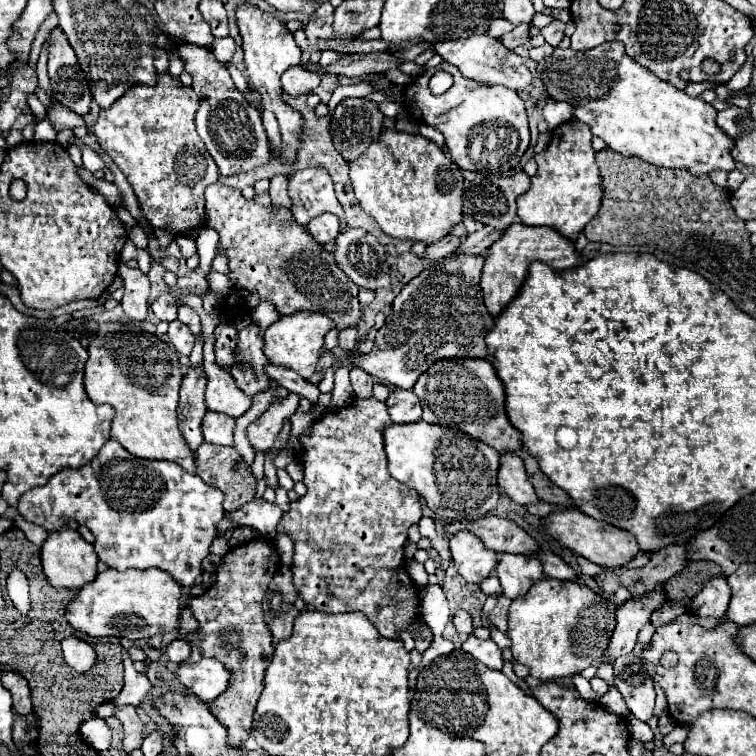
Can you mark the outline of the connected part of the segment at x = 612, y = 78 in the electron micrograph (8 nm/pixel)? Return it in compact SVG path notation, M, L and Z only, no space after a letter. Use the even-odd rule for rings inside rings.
M604 42L588 52L576 52L572 48L556 48L552 56L538 62L538 72L544 82L544 90L552 98L560 98L576 106L576 118L592 128L592 134L602 138L612 150L624 156L640 156L646 162L662 168L684 168L692 174L710 174L714 170L734 170L732 146L734 140L716 124L718 110L702 98L692 98L684 90L660 80L640 64L636 64L624 50L624 44Z

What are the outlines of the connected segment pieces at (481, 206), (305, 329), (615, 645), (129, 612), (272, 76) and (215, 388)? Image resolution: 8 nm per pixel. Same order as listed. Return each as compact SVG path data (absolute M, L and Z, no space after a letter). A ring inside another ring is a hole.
M522 170L516 174L480 174L480 172L464 172L464 214L474 220L488 224L496 230L506 230L516 222L516 198L530 188L530 176Z
M292 314L292 316L282 316L276 320L272 326L268 326L264 334L264 354L266 358L276 364L294 370L302 378L310 378L316 370L316 364L320 360L320 352L324 346L324 334L332 330L332 320L324 318L322 314Z
M660 588L652 590L648 596L640 600L628 600L622 608L616 610L616 628L608 644L608 660L598 664L598 676L612 686L614 680L614 660L622 654L630 654L636 646L640 628L650 620L650 614L666 602L664 592Z
M160 568L148 570L112 570L100 572L94 582L84 586L74 602L68 604L66 620L88 636L118 636L118 638L152 638L156 634L170 634L180 626L180 598L182 584L172 574Z
M240 4L236 10L236 18L238 18L238 26L240 26L240 36L242 36L248 80L252 82L252 86L256 88L256 92L262 98L262 124L268 134L270 148L284 166L294 166L300 144L302 144L302 134L306 132L306 128L304 128L304 116L282 100L284 90L282 90L280 76L290 66L300 64L302 50L296 46L292 34L286 32L284 24L278 18L262 14L258 8L254 8L250 4Z
M184 295L181 297L181 301L197 311L201 318L201 326L204 326L204 334L206 334L204 372L206 372L206 378L208 378L208 384L206 384L206 406L208 406L208 410L224 412L224 414L234 416L234 418L242 416L252 406L252 400L236 386L236 380L232 378L232 374L224 368L218 368L216 362L214 362L212 330L218 324L218 318L206 316L200 296Z

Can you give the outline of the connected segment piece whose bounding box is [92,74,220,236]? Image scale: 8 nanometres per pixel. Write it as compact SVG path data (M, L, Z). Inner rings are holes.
M166 74L166 76L160 76L160 82L156 84L156 88L136 86L136 90L130 90L128 94L124 94L124 98L116 102L116 106L110 106L108 110L100 110L98 120L92 124L92 132L96 134L98 144L112 160L116 160L118 168L126 174L128 182L132 184L146 220L152 226L170 230L174 236L188 234L196 230L198 226L206 226L204 190L206 186L214 184L220 178L220 172L216 170L212 156L208 154L208 150L204 150L204 144L200 142L194 130L196 110L198 110L196 92L184 86L178 78L172 78L170 74Z

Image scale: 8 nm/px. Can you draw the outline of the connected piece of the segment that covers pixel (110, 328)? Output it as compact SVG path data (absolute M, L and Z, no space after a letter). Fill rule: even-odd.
M102 324L98 330L98 336L88 346L88 362L84 368L84 386L88 392L88 398L92 402L108 402L116 408L116 418L112 422L110 436L118 440L132 456L148 458L148 460L170 460L178 462L184 470L196 472L194 466L194 452L188 448L180 428L178 428L178 406L180 406L180 364L178 364L178 352L174 346L162 342L154 334L148 334L136 326L128 324Z

